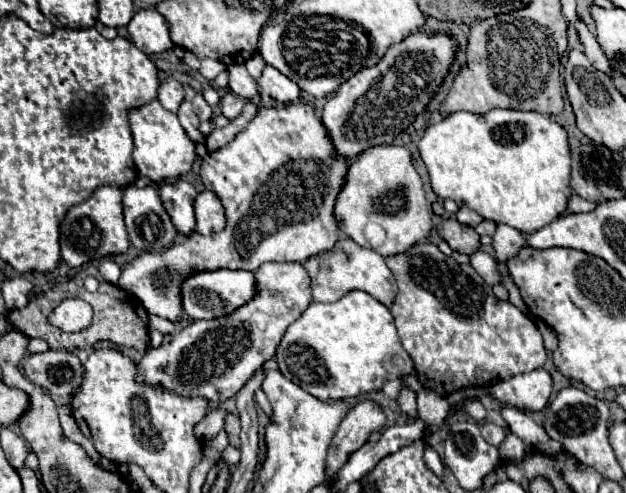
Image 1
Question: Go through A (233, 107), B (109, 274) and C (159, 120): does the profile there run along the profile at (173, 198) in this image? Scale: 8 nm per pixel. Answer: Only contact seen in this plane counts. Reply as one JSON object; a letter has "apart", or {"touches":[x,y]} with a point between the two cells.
{"A":"apart","B":"apart","C":{"touches":[170,180]}}

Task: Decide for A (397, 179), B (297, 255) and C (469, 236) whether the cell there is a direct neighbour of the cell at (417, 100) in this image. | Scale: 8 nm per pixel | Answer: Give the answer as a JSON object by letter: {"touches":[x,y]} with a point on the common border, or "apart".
{"A":{"touches":[368,148]},"B":{"touches":[330,139]},"C":"apart"}

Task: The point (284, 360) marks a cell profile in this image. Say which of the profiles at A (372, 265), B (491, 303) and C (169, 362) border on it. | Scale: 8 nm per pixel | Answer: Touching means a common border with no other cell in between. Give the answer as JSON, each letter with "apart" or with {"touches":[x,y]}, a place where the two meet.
{"A":{"touches":[351,291]},"B":{"touches":[401,341]},"C":{"touches":[288,326]}}

